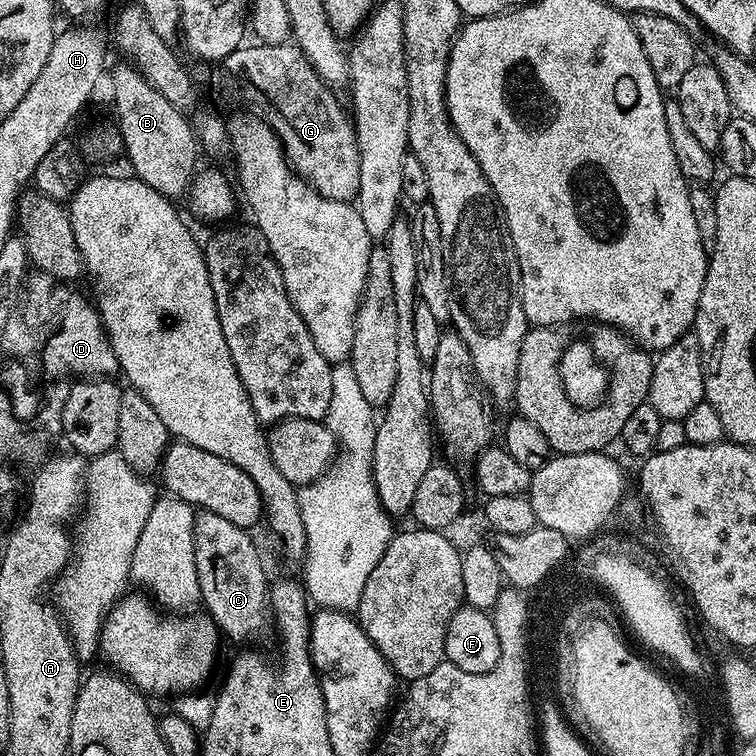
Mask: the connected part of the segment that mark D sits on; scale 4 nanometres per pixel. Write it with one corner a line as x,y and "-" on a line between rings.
58,282
56,285
56,294
52,292
54,296
54,306
52,308
58,308
56,312
60,314
60,320
62,320
62,330
58,334
58,338
54,337
54,340
50,340
50,378
61,379
73,377
72,374
82,374
78,376
85,376
88,378
112,378
120,372
120,363
118,358
114,354
114,350
110,346
108,341
108,335
104,333
104,324
100,320
100,314
97,311
95,305
88,299
88,301
78,292
74,292
69,285

